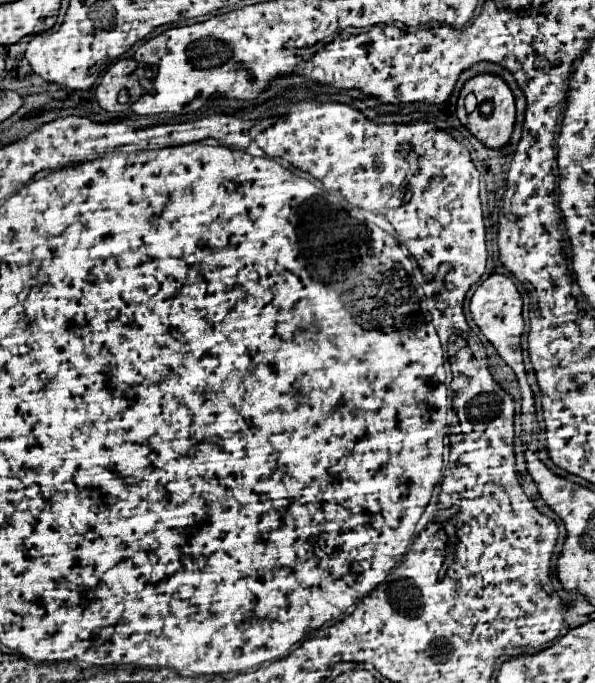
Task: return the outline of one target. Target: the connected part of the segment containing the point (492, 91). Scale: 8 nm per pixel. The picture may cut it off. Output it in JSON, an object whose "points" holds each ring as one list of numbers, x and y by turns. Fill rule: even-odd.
{"points":[[478,74,474,78,470,78,462,90,460,90,460,96,458,96,458,110,456,110,460,122,488,148,502,148,508,140,510,140,510,134,512,134,512,128,514,128,514,114,516,114,516,108,514,108,514,96,512,96,512,90,510,86,504,82,502,76,496,76,496,74],[468,92,474,92,476,98,478,98,478,106,472,114,468,114,464,110,464,98]]}

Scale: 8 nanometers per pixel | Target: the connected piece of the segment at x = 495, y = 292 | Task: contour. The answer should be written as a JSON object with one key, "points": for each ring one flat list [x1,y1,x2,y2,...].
{"points":[[496,272,490,274,476,288,476,292,470,300,470,312,472,312,472,320,476,322,480,332,490,340,490,344,498,350,498,354,504,358,504,362,516,372,520,390,522,390,522,404,534,404,534,394,530,390,528,378,526,378,526,370,524,370,524,362,522,362,522,348,520,348,520,340,522,340,522,332,524,332,522,296,516,290,514,282,504,274,496,274]]}

